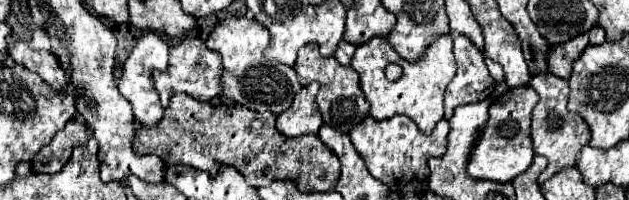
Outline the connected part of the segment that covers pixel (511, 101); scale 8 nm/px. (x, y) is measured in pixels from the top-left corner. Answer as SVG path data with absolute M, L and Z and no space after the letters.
M518 86L512 90L506 90L500 98L492 102L490 118L484 124L474 150L468 160L468 176L478 180L494 180L494 182L510 182L518 174L522 174L532 158L532 140L530 140L530 114L538 102L538 94L532 90L532 86Z

